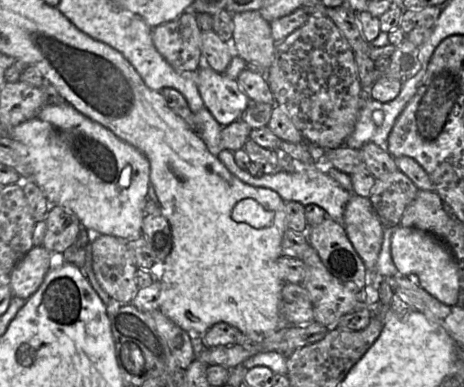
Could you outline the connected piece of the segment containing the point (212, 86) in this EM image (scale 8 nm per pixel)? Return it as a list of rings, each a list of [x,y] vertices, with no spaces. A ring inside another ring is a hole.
[[[203,66],[195,73],[195,81],[204,107],[222,127],[240,120],[249,98],[237,80]]]

